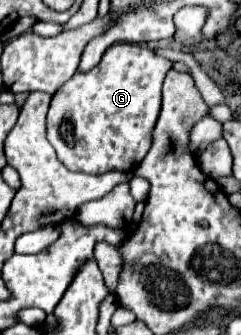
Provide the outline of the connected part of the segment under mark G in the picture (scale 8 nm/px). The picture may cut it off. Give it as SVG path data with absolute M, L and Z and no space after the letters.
M124 42L108 48L100 64L90 72L76 72L52 96L48 110L48 140L54 146L60 162L68 170L84 174L104 174L110 170L129 172L134 169L152 146L152 130L160 112L162 82L170 68L172 62L168 58L162 58L146 48L138 48L138 44Z

